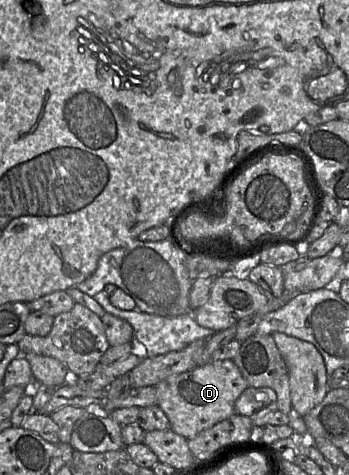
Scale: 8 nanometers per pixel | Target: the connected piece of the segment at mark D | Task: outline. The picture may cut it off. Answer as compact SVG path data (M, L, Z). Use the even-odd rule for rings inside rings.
M231 359L210 361L190 371L170 375L155 385L157 406L167 416L170 429L187 440L232 416L236 400L247 387Z

